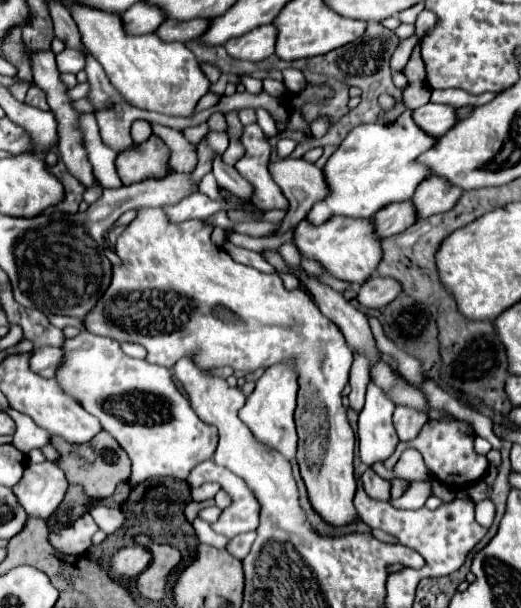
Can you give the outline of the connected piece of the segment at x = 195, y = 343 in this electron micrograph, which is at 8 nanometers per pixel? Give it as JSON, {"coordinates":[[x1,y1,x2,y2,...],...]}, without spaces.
{"coordinates":[[137,208,135,210,137,216,135,220,125,228,125,232,119,236,117,240,117,256,121,258,121,266,113,268,113,280,111,286,107,288,107,292,101,296,101,300,97,302,97,306,87,314,85,318,85,328,93,334,99,336,109,336,117,342,137,342,141,344,147,352,149,352,149,364,157,364,157,366,167,366,171,368,177,360,181,358,193,358,197,362,197,368,201,370,211,370,211,368,223,368,229,366,233,370,241,370,241,372,255,372,257,368,269,368,275,366,277,362,293,366,293,370,297,372,297,382,299,382,299,394,297,394,297,410,295,410,295,424,297,424,297,434,299,434,299,446,297,446,297,460,299,460,299,468,301,468,301,476,305,480,307,492,309,492,309,500,313,504,313,508,321,514,321,518,333,526,343,526,349,524,357,512,353,506,353,496,355,496,355,478,353,478,353,448,355,448,355,434,347,422,347,410,341,404,341,392,345,388,345,384,349,382,349,368,353,364,353,352,349,352,349,348,345,346,343,334,339,332,339,328,335,324,331,324,331,320,327,320,321,310,317,308,317,304,313,302,313,298,309,296,309,292,305,292,305,288,295,288,295,290,287,290,283,286,283,280,279,278,277,272,273,274,263,274,251,266,239,264,235,262,223,248,215,246,211,242,211,233,213,224,205,222,205,220,189,220,189,222,181,222,181,224,169,224,163,210,159,208]]}

